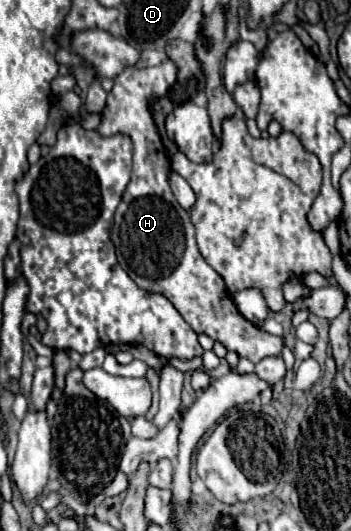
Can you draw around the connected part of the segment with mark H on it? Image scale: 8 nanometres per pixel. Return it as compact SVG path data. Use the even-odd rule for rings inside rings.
M165 60L153 68L129 66L115 78L115 86L107 96L97 132L105 138L125 134L133 142L133 172L127 184L127 194L133 196L133 202L121 201L117 207L113 223L116 229L110 228L111 241L117 247L116 256L121 268L139 288L163 294L197 334L203 332L213 340L223 342L227 350L235 350L239 356L251 358L251 362L257 364L267 356L279 356L283 338L263 332L239 314L225 280L199 254L191 218L179 206L169 186L171 158L157 132L151 104L169 92L177 74L179 68L173 60Z

